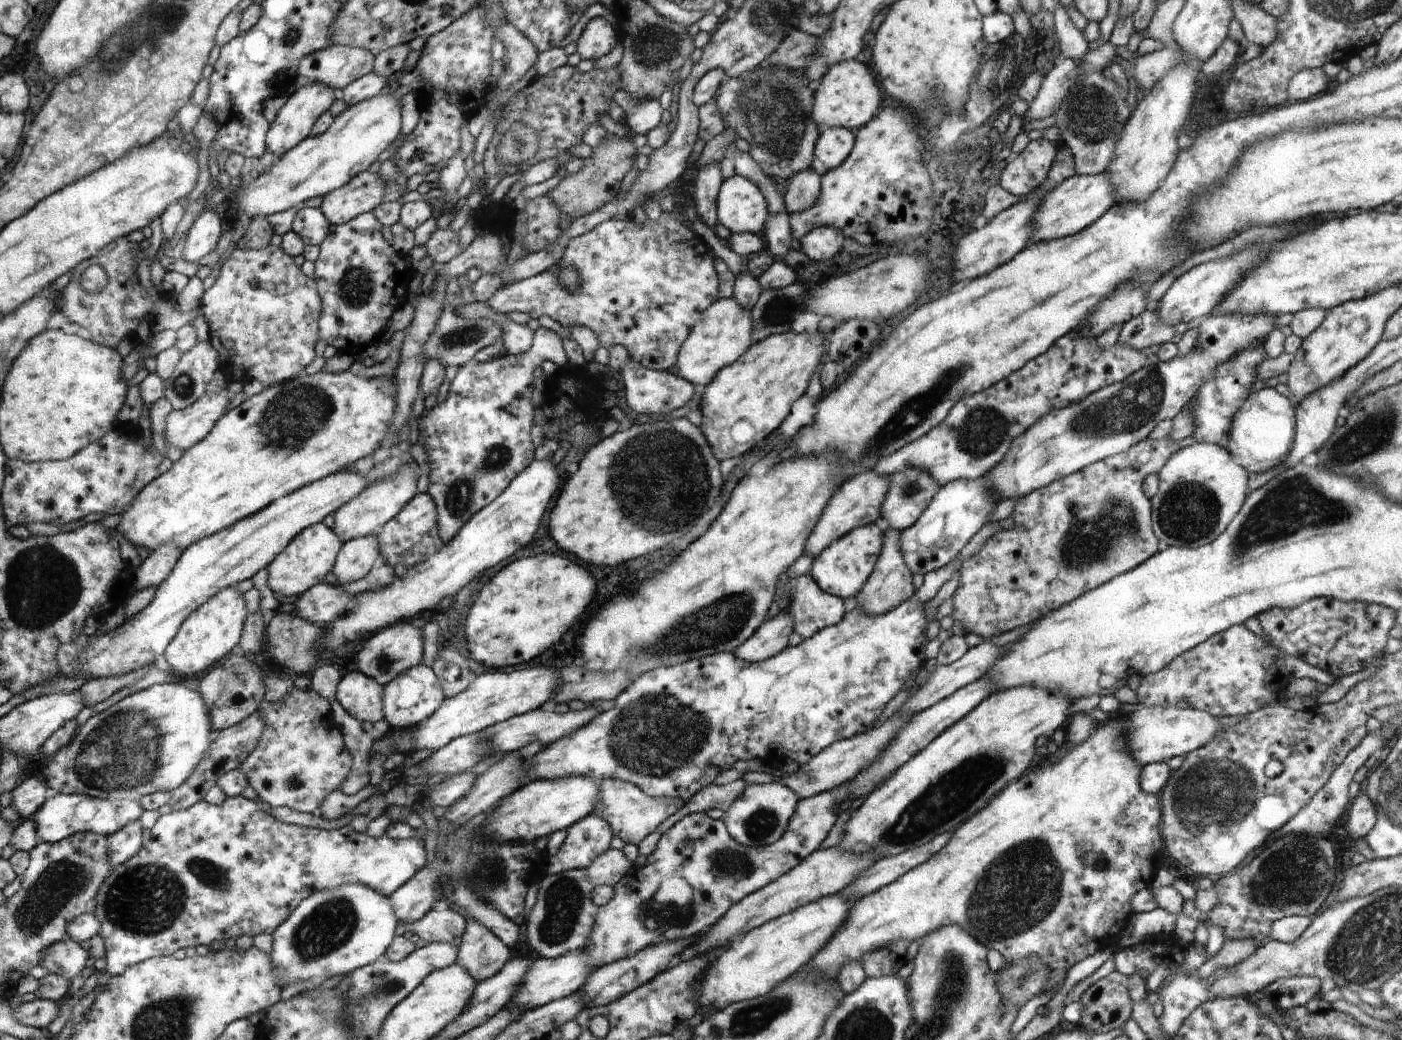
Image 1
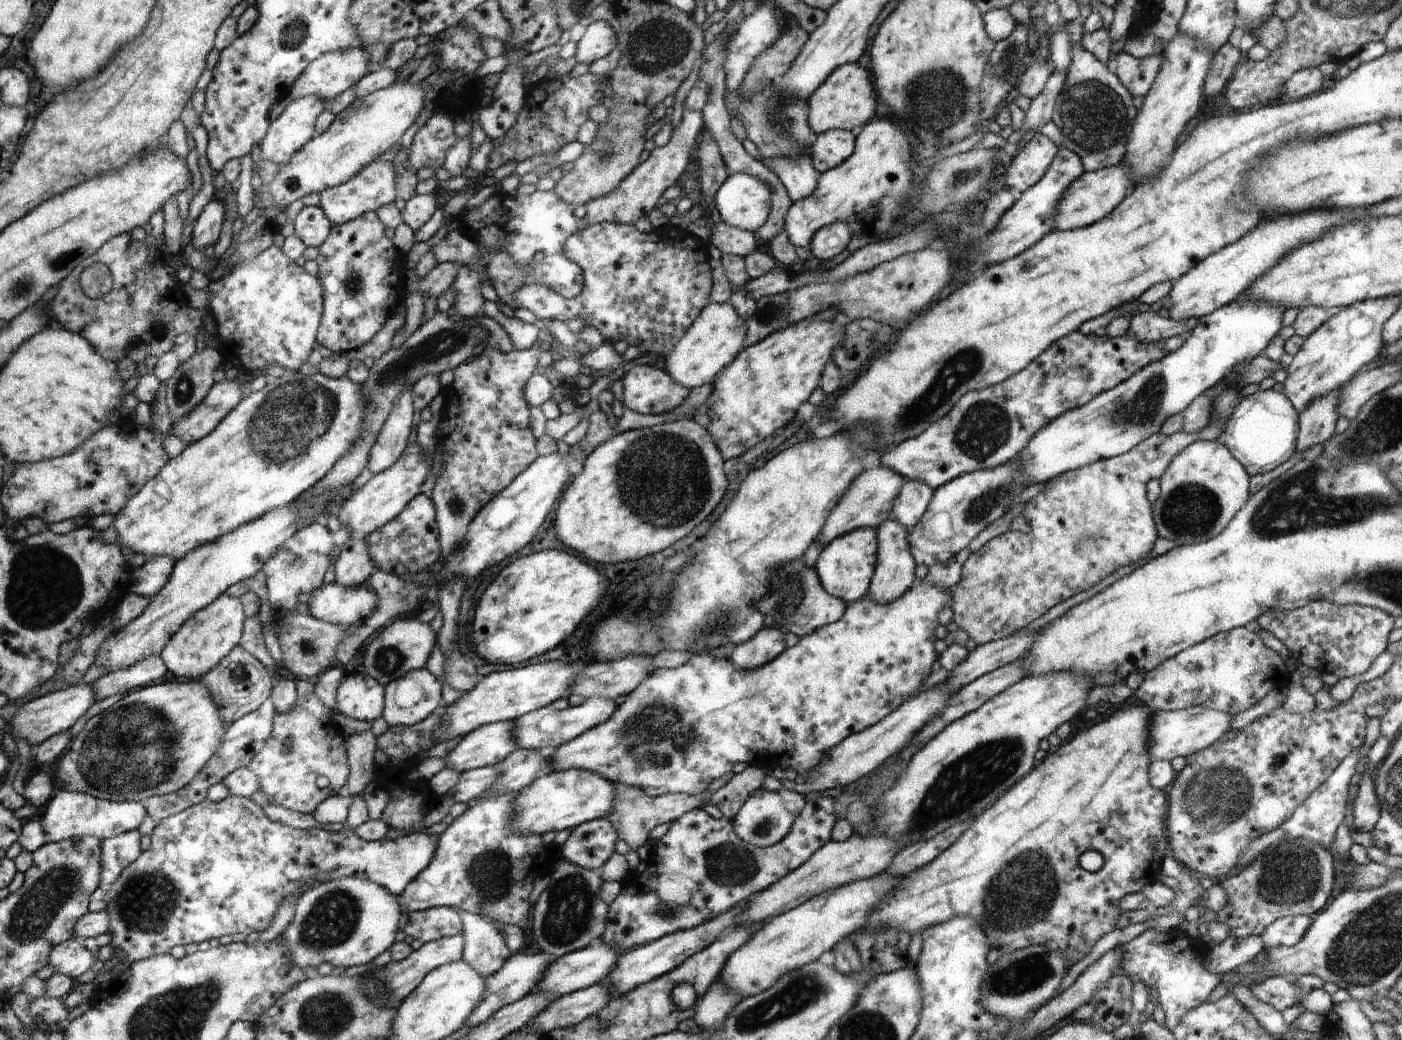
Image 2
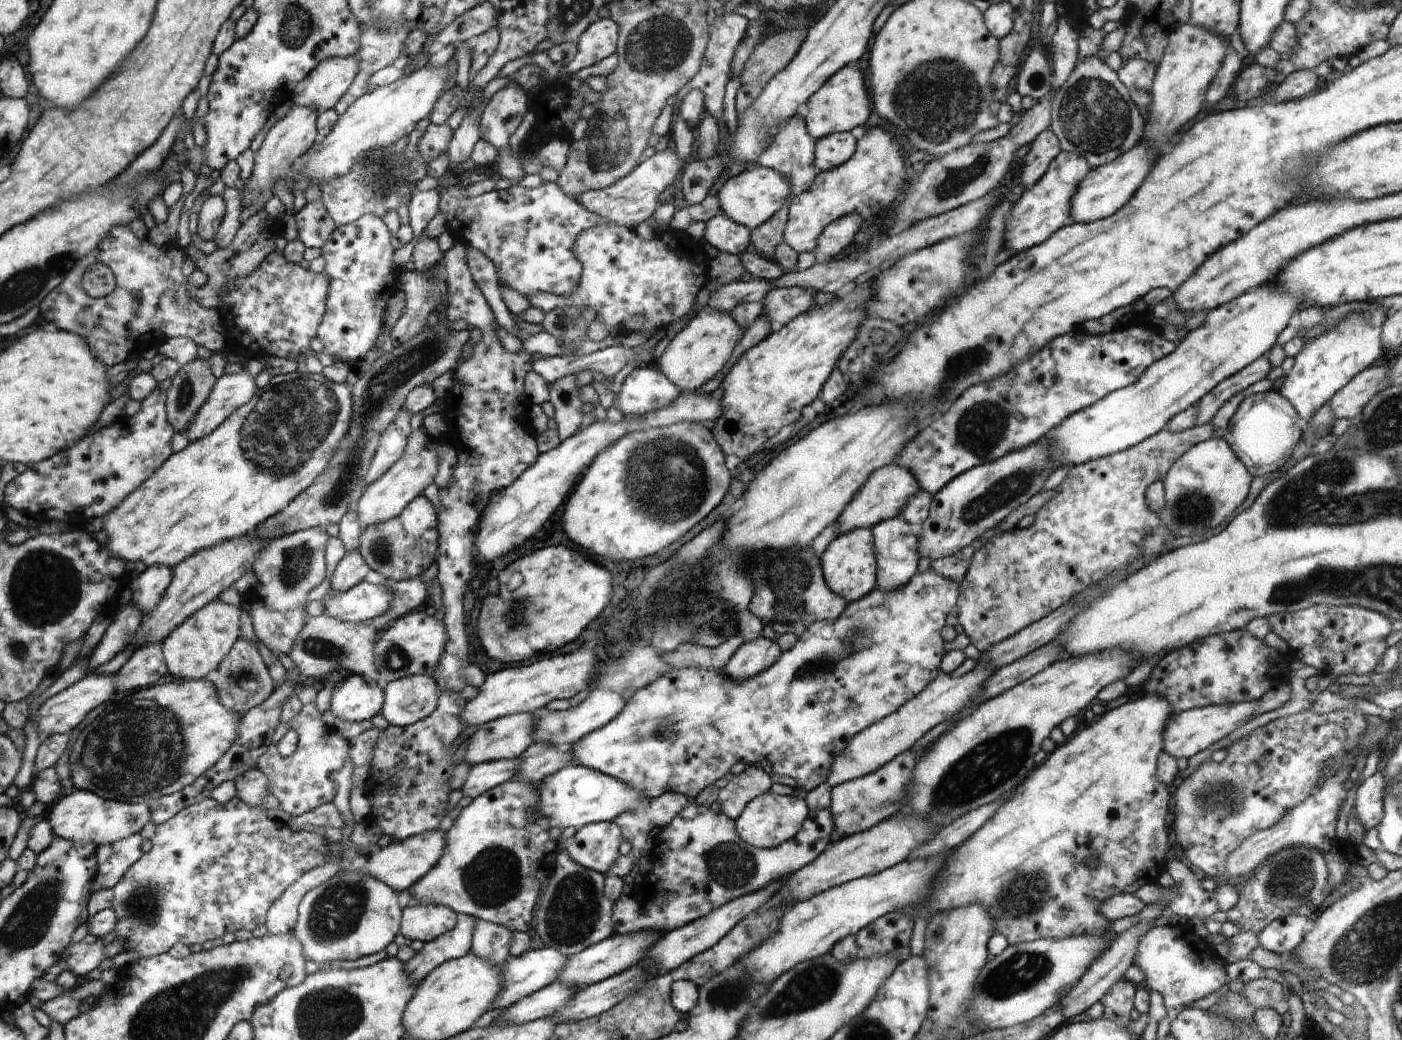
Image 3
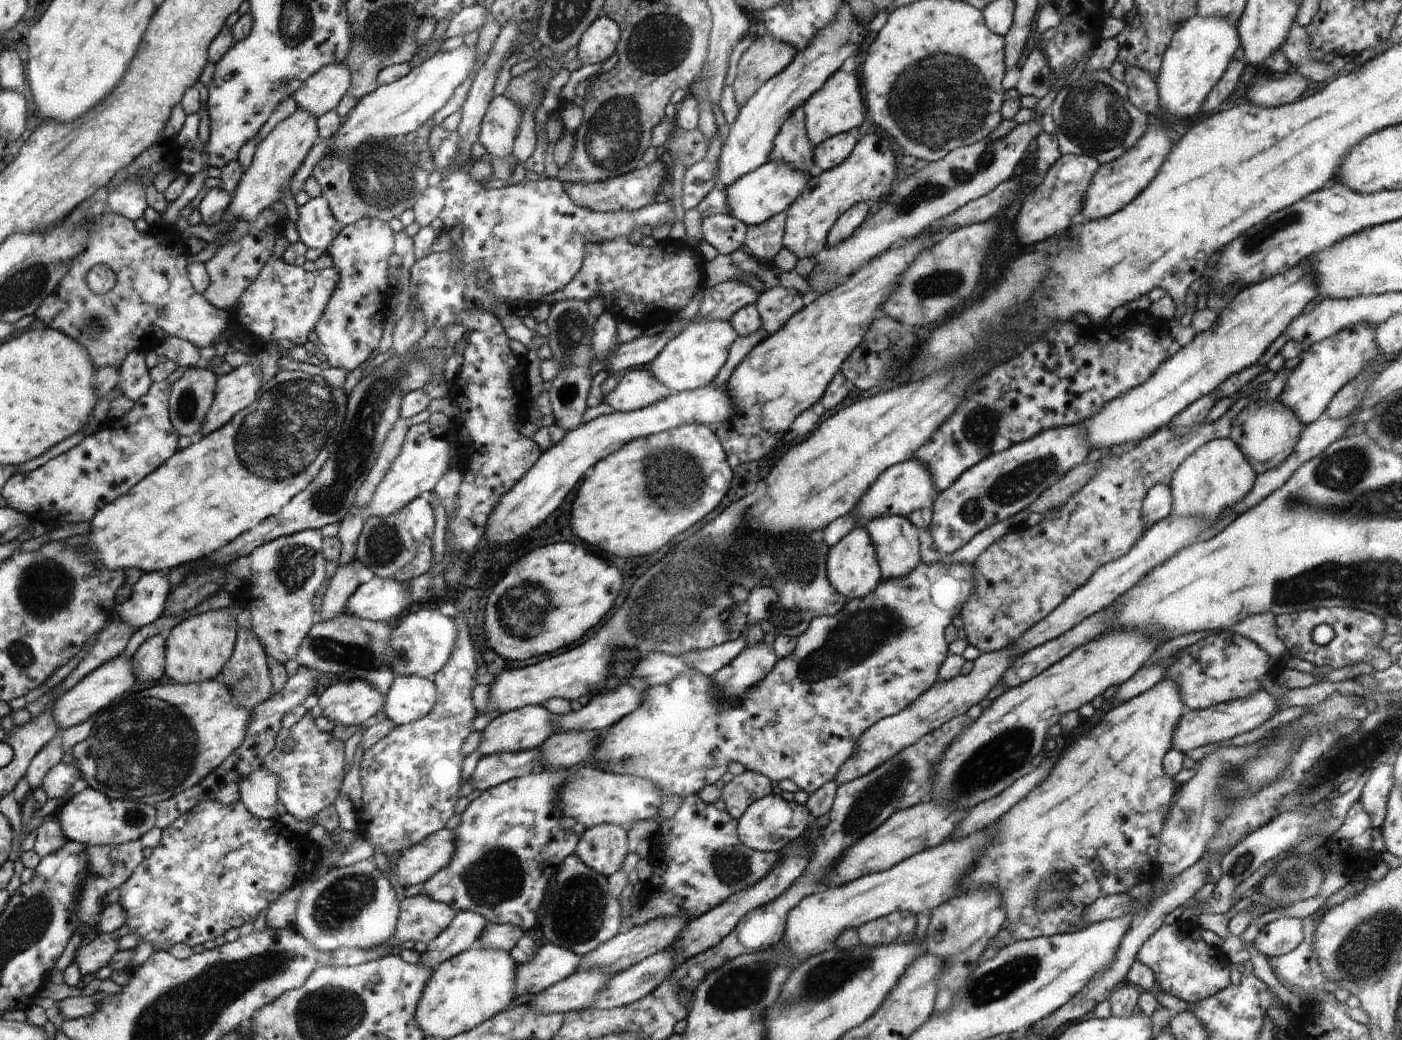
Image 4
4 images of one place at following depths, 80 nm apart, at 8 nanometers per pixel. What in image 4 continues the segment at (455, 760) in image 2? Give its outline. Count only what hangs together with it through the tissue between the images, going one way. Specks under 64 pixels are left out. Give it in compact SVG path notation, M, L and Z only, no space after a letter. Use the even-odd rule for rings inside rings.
M530 705L516 709L507 713L502 713L491 720L488 726L481 731L482 737L478 750L484 755L493 755L498 753L517 753L536 749L548 736L555 731L555 716L545 707Z

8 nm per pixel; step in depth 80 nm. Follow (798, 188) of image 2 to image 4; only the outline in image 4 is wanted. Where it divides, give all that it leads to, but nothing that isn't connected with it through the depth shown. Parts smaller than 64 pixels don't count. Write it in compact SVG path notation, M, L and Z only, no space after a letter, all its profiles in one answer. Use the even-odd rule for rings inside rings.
M802 106L798 107L788 120L780 126L773 148L769 154L769 162L786 162L794 169L813 176L817 173L813 163L814 144L808 137L805 127L805 112Z

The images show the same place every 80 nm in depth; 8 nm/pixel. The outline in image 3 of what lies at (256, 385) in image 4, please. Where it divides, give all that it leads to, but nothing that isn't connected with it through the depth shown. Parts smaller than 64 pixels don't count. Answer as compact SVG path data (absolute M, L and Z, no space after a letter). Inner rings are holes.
M245 370L235 375L223 374L215 379L212 392L201 406L195 419L183 432L190 442L208 436L233 414L249 402L257 392L255 378Z

